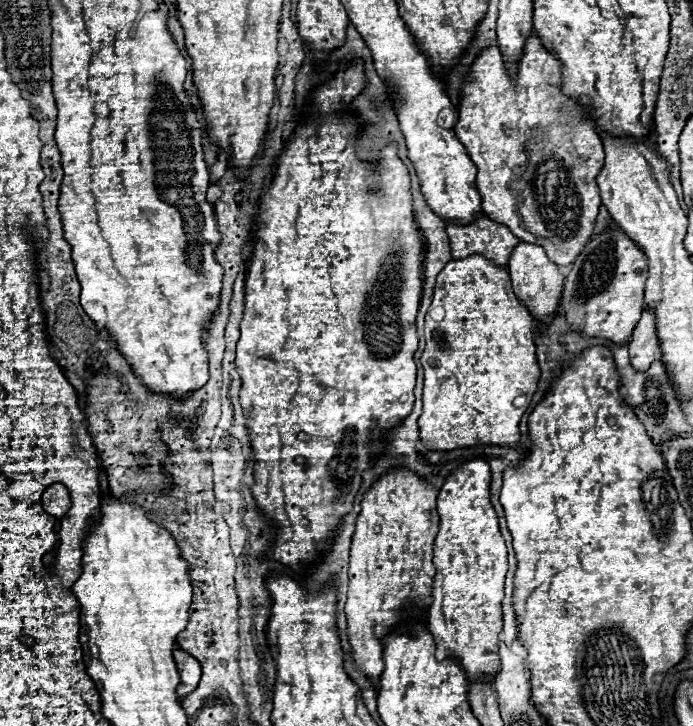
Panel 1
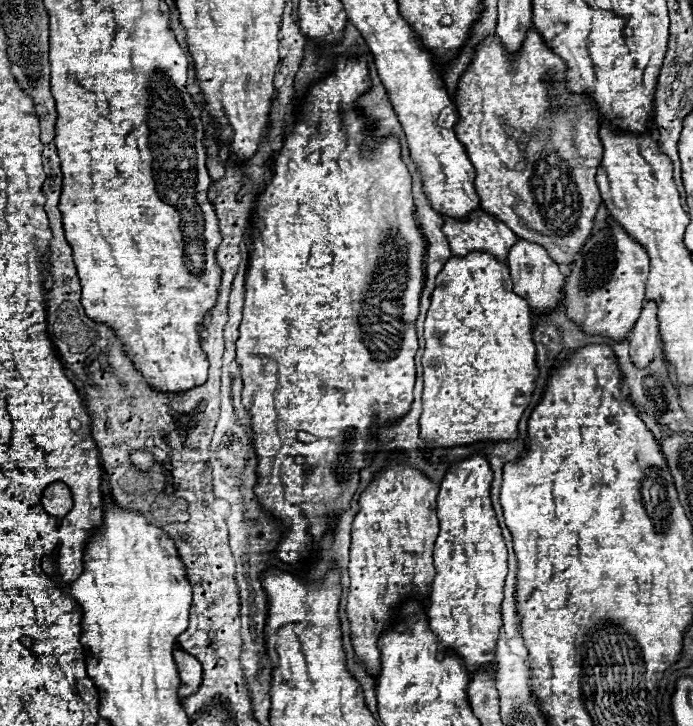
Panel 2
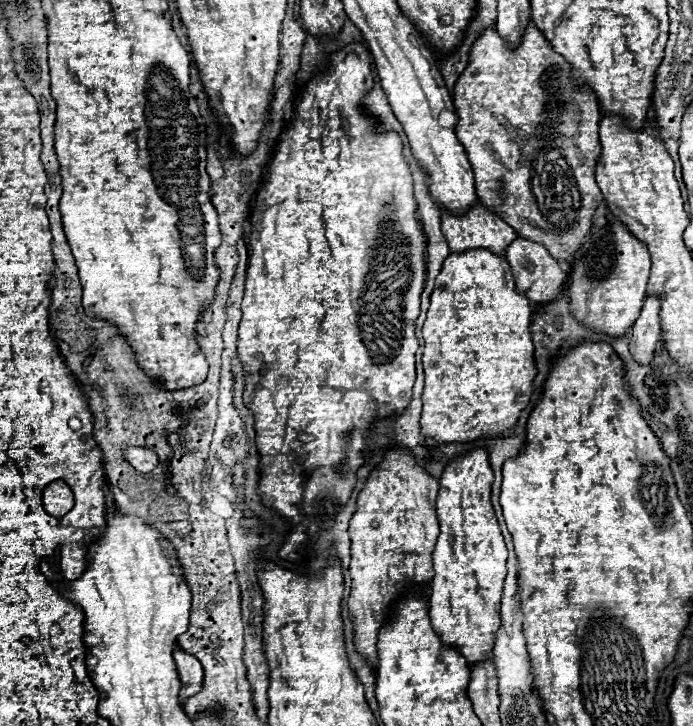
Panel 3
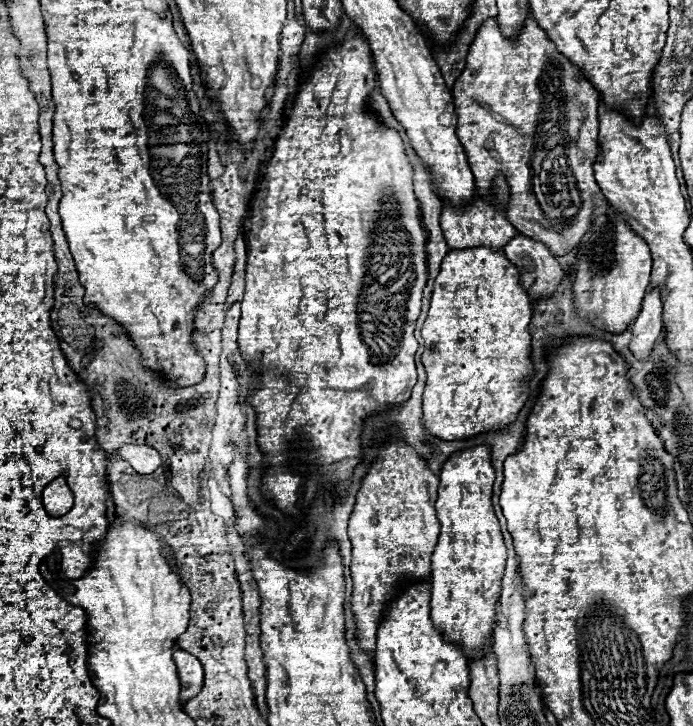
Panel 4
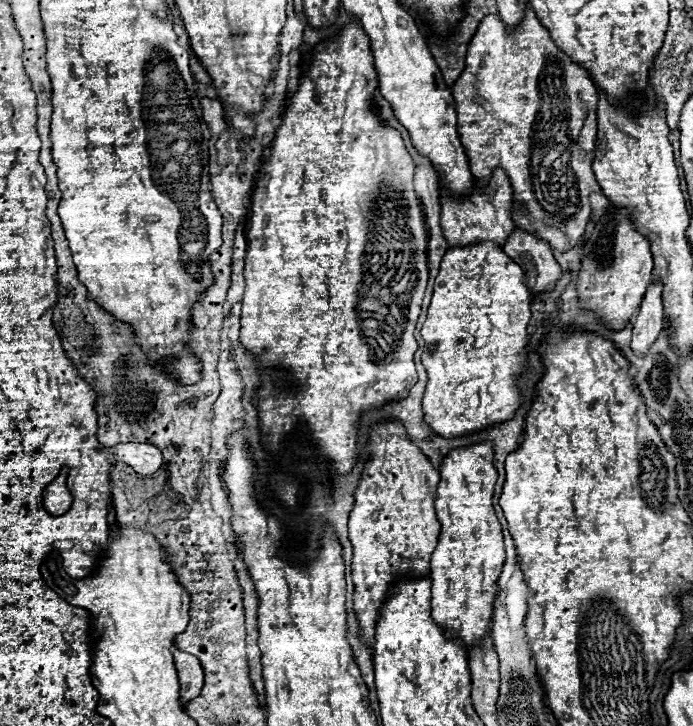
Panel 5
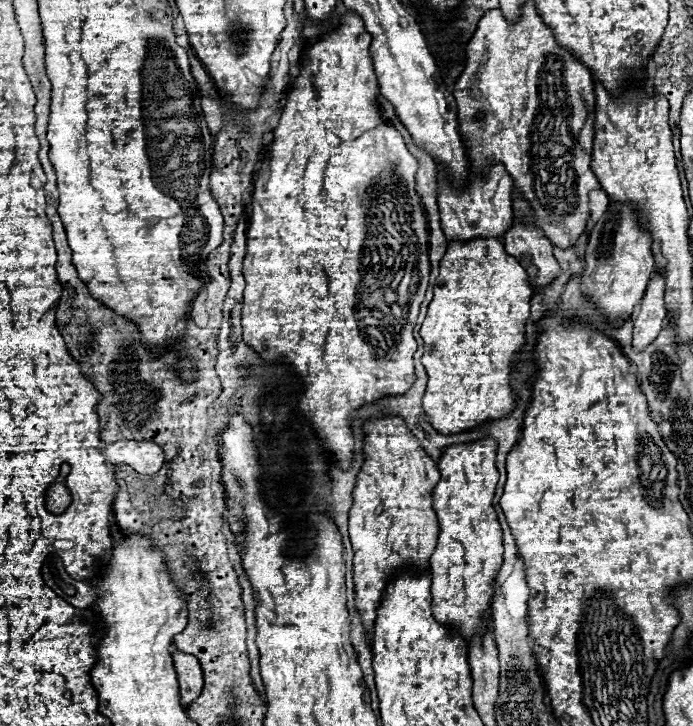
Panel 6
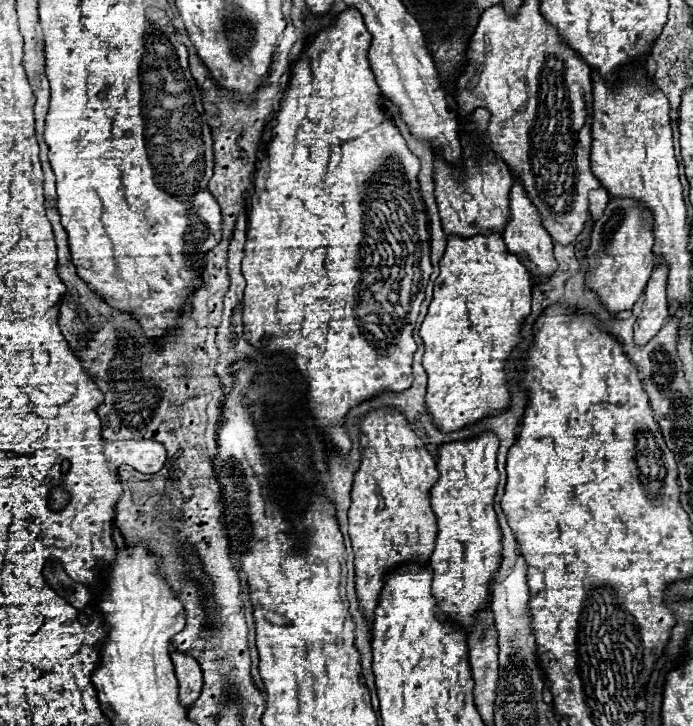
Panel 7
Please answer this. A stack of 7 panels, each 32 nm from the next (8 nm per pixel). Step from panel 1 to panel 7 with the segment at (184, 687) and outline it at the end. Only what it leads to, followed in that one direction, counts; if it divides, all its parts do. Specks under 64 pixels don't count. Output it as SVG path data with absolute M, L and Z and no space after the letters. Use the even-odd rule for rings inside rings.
M174 652L172 662L174 662L176 678L180 684L180 704L188 708L202 690L202 670L194 658L182 652Z

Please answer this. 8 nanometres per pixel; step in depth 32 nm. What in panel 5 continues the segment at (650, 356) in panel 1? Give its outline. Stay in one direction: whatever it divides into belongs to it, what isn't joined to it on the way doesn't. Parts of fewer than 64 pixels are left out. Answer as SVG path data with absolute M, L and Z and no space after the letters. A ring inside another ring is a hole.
M650 284L644 300L640 304L640 314L634 320L630 348L634 354L646 354L658 334L664 328L664 308L662 308L662 284Z

